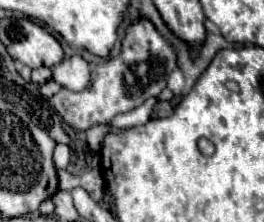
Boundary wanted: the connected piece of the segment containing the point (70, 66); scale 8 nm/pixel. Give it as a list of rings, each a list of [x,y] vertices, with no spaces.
[[[72,55],[56,65],[54,81],[72,91],[82,91],[90,83],[90,63],[82,55]]]

